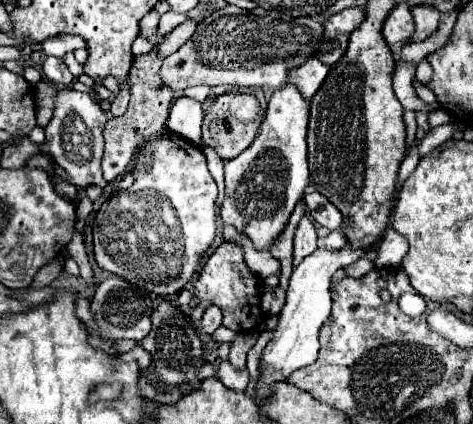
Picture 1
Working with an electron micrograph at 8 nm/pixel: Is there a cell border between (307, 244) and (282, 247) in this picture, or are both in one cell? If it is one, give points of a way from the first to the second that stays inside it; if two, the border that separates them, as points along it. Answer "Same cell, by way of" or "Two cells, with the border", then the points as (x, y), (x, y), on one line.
Two cells, with the border (292, 258), (293, 240), (296, 234), (296, 229), (298, 229), (300, 219), (302, 219), (302, 217), (305, 215), (305, 212), (307, 212)

